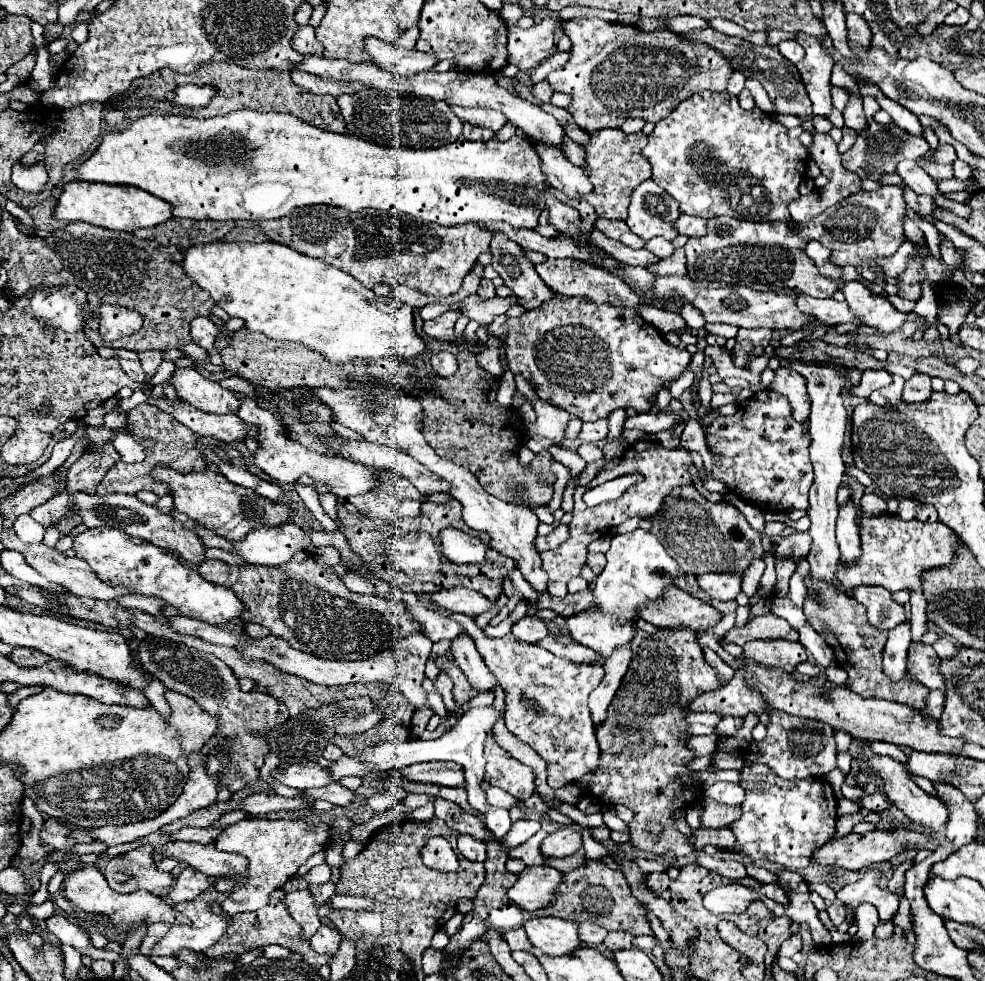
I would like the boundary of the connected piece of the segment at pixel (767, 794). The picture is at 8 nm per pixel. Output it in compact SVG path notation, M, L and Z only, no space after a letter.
M745 765L741 771L741 787L747 791L747 799L743 801L741 809L743 815L735 823L731 823L731 829L737 837L737 851L741 851L747 857L753 859L767 859L781 867L787 867L791 871L805 869L813 863L813 853L831 839L835 833L835 819L837 819L837 797L831 789L831 785L823 779L779 779L769 767L763 765Z

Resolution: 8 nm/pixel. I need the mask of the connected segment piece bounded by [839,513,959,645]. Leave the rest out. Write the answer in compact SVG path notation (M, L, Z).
M873 515L863 519L861 529L861 547L863 555L859 563L851 569L839 567L839 581L845 587L857 587L863 583L875 583L881 587L887 587L889 591L909 589L913 591L911 601L911 633L913 633L913 645L921 643L921 637L929 631L929 623L925 619L925 595L923 595L923 573L935 567L943 567L955 561L955 547L959 545L959 537L953 529L943 525L941 521L935 523L923 523L919 519L903 521L899 515Z

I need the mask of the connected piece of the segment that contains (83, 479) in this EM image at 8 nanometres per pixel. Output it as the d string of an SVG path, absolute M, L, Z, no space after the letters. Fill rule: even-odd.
M105 443L103 447L95 447L81 455L79 461L75 461L67 473L67 493L73 491L87 491L95 493L95 487L99 481L105 477L107 469L115 463L121 461L119 451L113 447L113 443Z

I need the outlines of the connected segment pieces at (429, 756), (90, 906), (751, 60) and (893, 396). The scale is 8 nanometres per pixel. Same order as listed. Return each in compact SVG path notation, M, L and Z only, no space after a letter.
M473 707L469 709L463 717L459 717L457 725L447 729L441 737L431 739L431 741L407 741L407 743L379 743L375 747L365 749L359 757L341 757L339 761L335 761L329 771L333 773L333 781L339 781L345 775L367 775L371 771L395 771L401 767L409 767L413 763L423 763L423 761L453 761L463 765L465 769L465 791L469 795L469 805L481 813L485 813L487 817L487 827L489 831L493 831L493 835L497 835L499 839L509 831L511 821L509 821L509 811L505 809L493 809L487 799L485 799L485 791L481 789L483 783L483 773L485 773L485 757L483 757L483 745L487 741L487 737L493 733L493 725L497 723L497 719L501 717L501 713L493 707Z
M77 863L73 869L65 869L65 897L81 911L85 913L97 913L97 915L107 915L119 931L129 931L133 929L133 925L141 923L141 921L147 921L147 923L153 923L153 921L169 921L169 923L187 923L187 919L183 919L183 915L179 915L179 911L175 911L171 905L167 905L163 899L159 899L157 895L149 893L149 891L135 891L135 893L117 893L113 891L103 873L99 871L97 865L83 865L83 863Z
M697 29L697 31L691 31L687 33L689 39L695 39L695 41L703 41L711 47L717 47L719 51L723 51L723 55L727 55L729 63L737 69L737 71L743 71L745 77L753 75L755 79L761 81L761 85L765 87L765 91L769 93L775 109L779 115L795 115L795 117L807 117L811 115L811 99L807 95L807 89L805 89L805 83L801 81L801 75L797 71L797 67L787 61L775 47L757 47L753 43L747 43L739 37L729 37L729 35L723 35L715 29Z
M893 375L893 383L883 387L883 389L877 389L869 395L869 401L871 403L883 403L887 407L895 407L899 405L903 399L901 399L901 389L903 389L903 377L899 375Z

